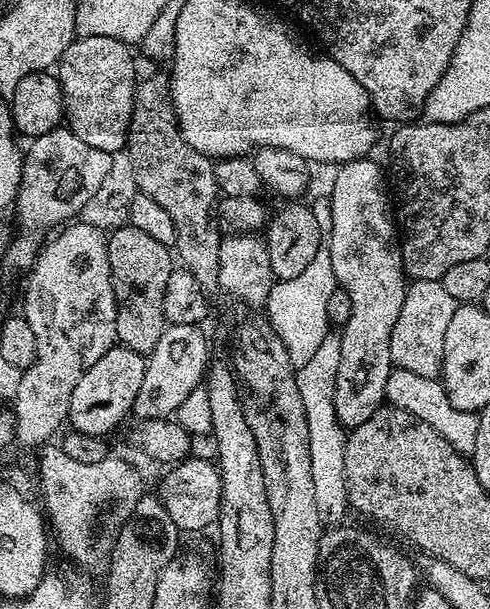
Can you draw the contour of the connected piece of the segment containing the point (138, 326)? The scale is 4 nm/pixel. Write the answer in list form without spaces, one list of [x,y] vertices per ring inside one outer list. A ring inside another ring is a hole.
[[[124,224],[110,232],[108,265],[117,297],[116,335],[122,348],[148,355],[167,324],[163,315],[163,294],[175,268],[172,250],[134,225]]]

